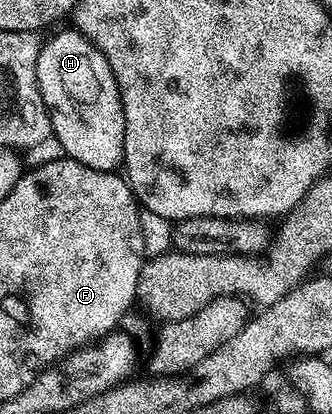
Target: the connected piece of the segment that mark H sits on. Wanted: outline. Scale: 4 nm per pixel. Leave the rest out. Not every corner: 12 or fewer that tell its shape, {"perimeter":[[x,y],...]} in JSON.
{"perimeter":[[79,30],[40,47],[52,134],[95,170],[124,161],[114,72]]}

